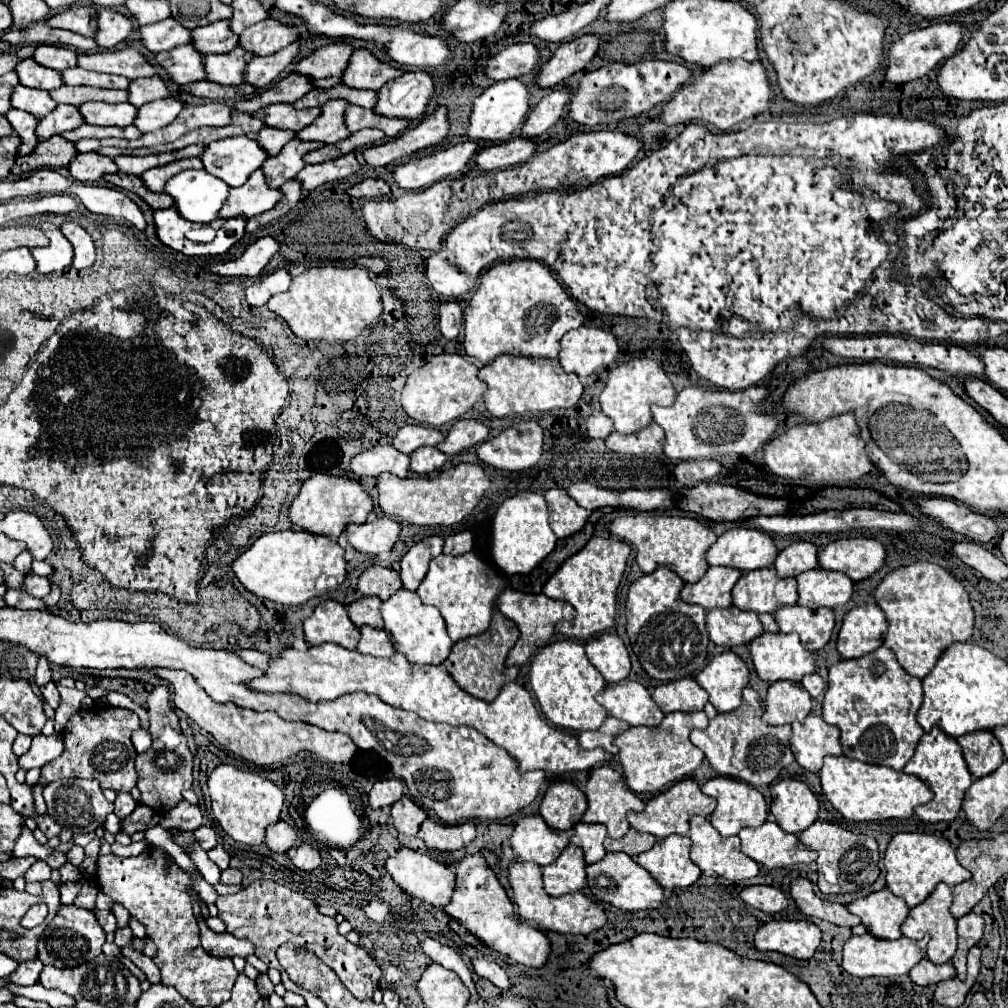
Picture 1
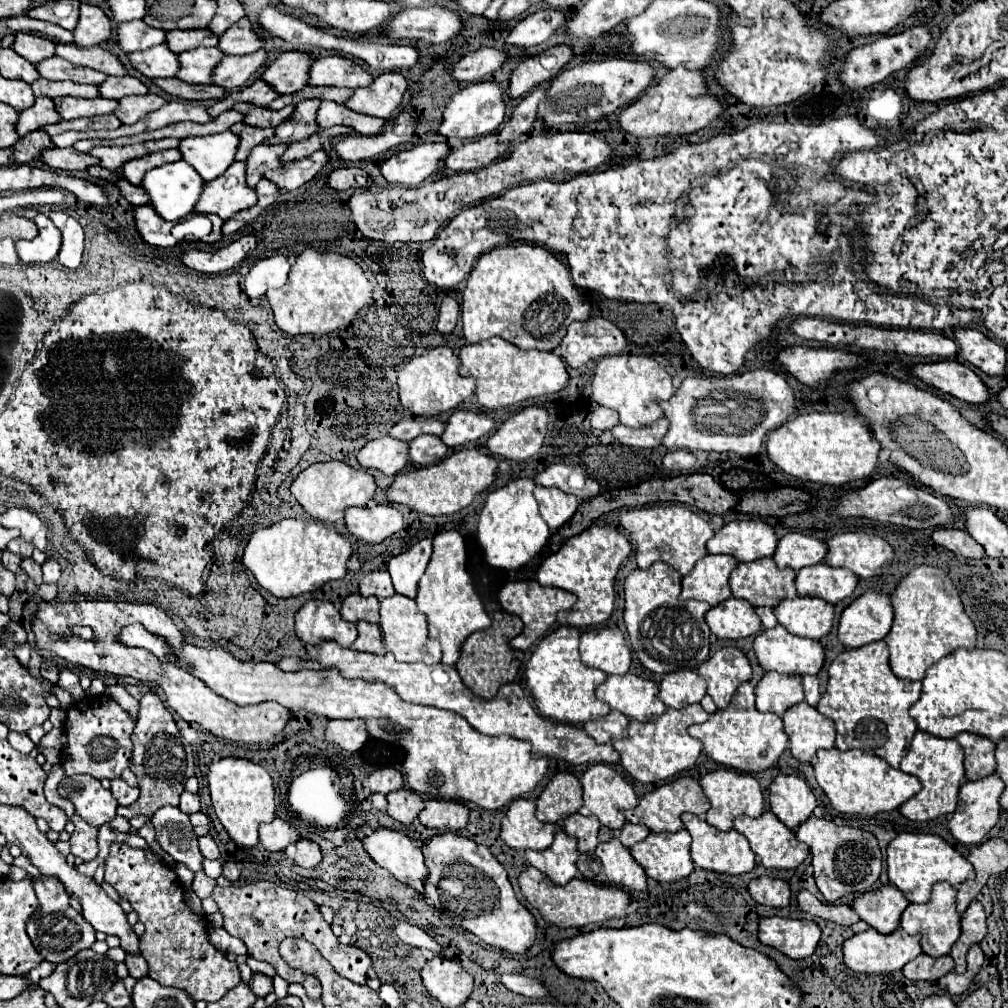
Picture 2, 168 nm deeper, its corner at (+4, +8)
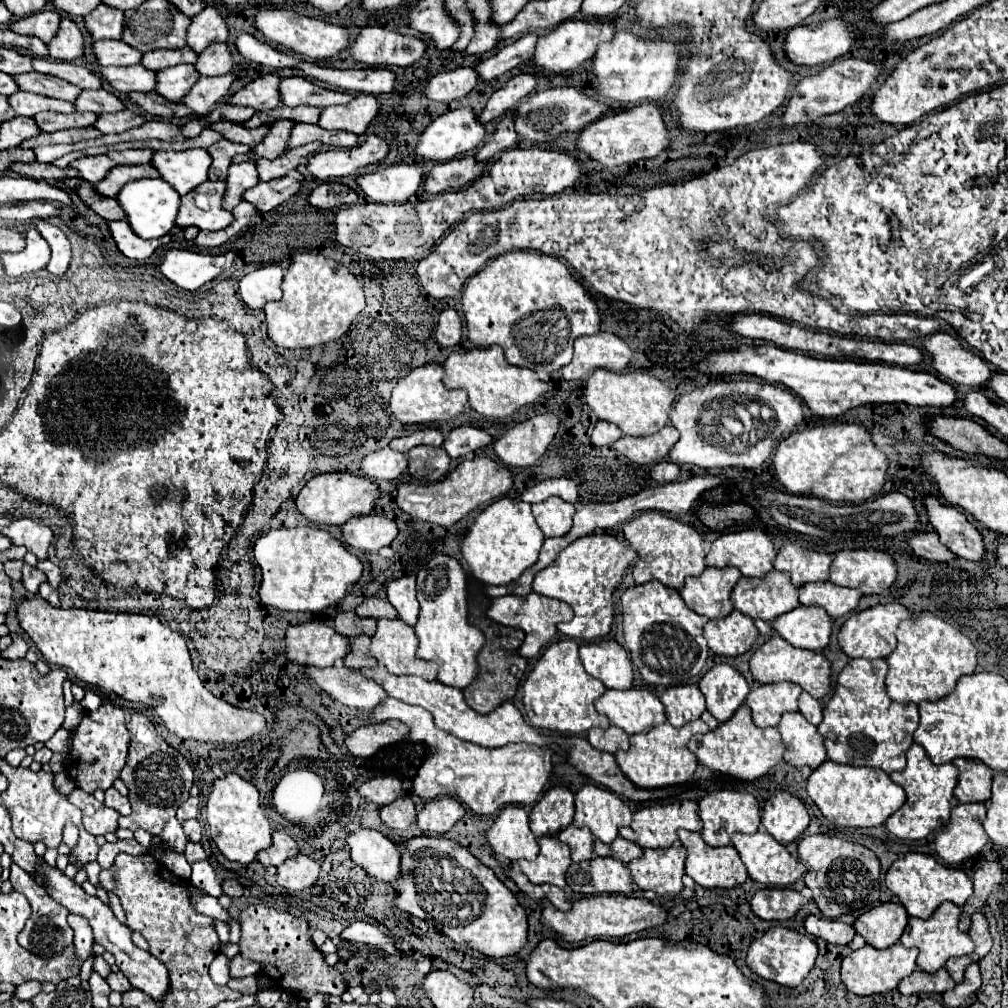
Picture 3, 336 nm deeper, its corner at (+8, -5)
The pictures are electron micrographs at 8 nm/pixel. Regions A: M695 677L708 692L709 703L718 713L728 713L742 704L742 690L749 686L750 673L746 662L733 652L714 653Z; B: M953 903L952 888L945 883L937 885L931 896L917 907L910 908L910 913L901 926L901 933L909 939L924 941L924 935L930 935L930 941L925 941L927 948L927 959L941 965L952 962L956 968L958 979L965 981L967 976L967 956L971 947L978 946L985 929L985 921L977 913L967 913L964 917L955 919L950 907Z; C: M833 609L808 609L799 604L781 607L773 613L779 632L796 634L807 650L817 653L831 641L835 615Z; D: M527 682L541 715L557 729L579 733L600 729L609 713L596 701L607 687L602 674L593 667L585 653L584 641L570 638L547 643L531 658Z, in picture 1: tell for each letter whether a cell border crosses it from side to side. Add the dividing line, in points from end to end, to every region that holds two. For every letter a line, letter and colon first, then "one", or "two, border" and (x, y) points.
A: one
B: two, border (957, 919), (956, 950), (951, 961)
C: one
D: one

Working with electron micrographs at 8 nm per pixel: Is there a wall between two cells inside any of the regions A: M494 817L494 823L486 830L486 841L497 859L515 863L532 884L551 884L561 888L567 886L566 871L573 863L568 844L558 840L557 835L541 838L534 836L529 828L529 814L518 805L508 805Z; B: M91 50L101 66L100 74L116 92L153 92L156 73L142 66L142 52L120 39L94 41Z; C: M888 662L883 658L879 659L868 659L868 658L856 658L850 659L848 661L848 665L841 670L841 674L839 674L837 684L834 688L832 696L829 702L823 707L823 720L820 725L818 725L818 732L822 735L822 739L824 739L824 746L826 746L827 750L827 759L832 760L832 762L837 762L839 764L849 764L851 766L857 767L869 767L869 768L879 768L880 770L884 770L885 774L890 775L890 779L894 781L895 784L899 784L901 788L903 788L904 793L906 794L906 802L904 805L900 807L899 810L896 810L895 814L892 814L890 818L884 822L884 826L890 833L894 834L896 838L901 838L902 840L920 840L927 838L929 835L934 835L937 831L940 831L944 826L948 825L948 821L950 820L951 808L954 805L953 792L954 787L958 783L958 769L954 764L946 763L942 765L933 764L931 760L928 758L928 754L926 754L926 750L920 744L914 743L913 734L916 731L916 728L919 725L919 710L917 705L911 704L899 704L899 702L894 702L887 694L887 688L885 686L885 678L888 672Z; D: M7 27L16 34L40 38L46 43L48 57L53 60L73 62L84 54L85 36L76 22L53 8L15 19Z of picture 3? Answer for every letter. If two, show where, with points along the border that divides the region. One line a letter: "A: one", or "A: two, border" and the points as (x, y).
A: two, border (537, 838), (538, 852), (535, 857), (533, 859), (521, 858), (514, 862)
B: two, border (140, 63), (120, 65), (101, 67)
C: two, border (913, 742), (905, 752), (905, 765), (901, 769), (889, 774)
D: two, border (61, 15), (54, 36), (46, 43)

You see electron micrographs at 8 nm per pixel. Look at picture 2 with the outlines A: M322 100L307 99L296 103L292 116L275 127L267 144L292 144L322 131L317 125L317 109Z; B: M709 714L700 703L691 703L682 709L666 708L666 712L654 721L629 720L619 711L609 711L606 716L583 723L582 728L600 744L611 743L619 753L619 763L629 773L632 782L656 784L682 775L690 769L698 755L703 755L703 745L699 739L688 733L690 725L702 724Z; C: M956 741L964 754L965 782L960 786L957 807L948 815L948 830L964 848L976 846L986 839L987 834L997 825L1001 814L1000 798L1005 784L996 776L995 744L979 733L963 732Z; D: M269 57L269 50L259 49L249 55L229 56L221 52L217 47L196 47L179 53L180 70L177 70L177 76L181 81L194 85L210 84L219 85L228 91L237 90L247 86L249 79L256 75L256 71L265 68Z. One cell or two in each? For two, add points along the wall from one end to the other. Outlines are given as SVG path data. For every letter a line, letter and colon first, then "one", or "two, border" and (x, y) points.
A: one
B: two, border (630, 720), (625, 735), (614, 737), (611, 742)
C: two, border (994, 772), (976, 780), (965, 780)
D: two, border (225, 55), (212, 70), (213, 83)

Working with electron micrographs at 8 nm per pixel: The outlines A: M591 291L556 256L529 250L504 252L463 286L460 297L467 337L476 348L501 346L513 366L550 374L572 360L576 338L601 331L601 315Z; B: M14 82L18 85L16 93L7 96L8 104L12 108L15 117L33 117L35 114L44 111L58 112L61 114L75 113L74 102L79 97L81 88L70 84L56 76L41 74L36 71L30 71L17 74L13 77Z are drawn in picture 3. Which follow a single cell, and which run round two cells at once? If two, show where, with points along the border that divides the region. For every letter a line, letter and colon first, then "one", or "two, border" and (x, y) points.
A: one
B: two, border (19, 89), (41, 93), (44, 96), (55, 97), (72, 103)

